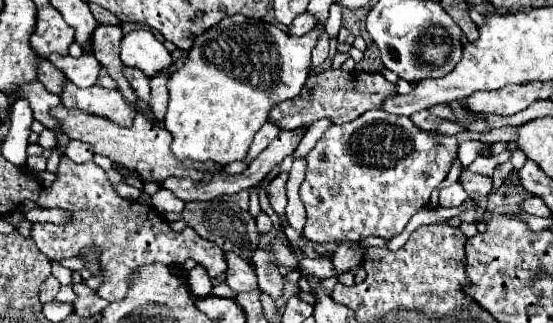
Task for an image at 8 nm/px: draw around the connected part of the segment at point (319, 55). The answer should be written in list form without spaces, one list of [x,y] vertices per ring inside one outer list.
[[[318,22],[320,28],[320,40],[316,42],[316,48],[312,50],[312,68],[316,68],[318,64],[322,64],[328,58],[328,34],[322,22]]]

